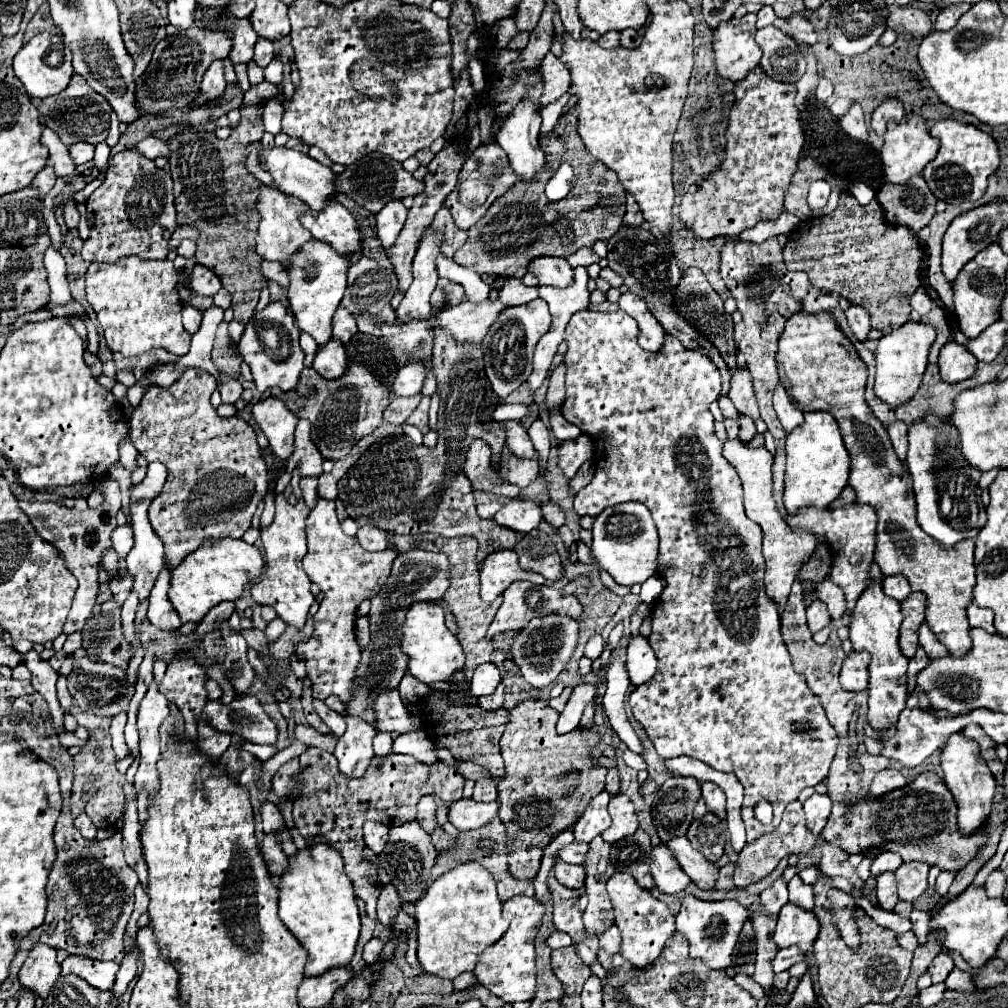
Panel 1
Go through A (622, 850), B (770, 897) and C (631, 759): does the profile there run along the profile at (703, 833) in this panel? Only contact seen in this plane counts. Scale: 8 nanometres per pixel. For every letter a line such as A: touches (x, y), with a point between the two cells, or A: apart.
A: apart
B: apart
C: apart

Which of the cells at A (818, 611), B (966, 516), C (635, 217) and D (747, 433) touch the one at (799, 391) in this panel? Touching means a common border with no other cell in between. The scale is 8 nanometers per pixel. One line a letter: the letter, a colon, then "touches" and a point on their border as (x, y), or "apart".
A: apart
B: touches (917, 518)
C: apart
D: apart

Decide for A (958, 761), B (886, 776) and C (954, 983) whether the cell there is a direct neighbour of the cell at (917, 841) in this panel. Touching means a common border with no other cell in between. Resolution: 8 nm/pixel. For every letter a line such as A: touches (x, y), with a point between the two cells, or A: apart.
A: touches (956, 812)
B: touches (889, 792)
C: apart

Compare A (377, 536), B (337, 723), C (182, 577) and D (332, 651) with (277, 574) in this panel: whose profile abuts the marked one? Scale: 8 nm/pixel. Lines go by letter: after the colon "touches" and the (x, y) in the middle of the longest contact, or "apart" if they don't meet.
A: apart
B: apart
C: touches (263, 570)
D: touches (307, 549)

